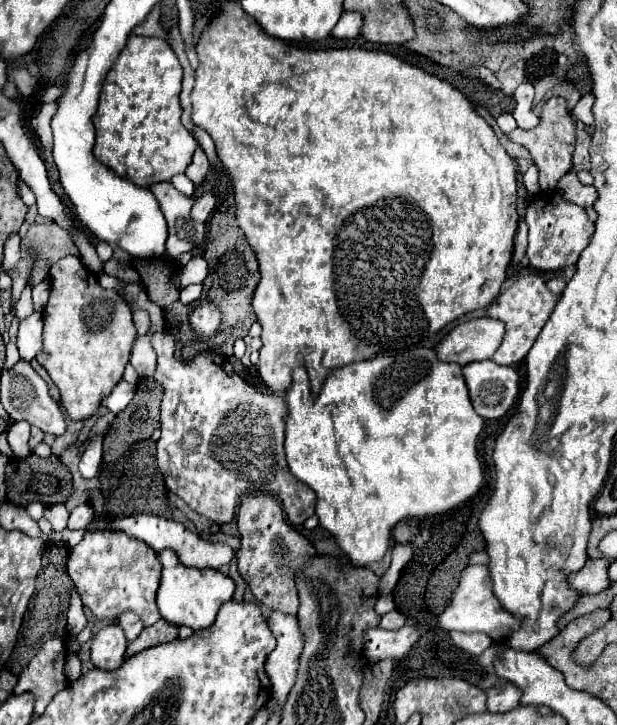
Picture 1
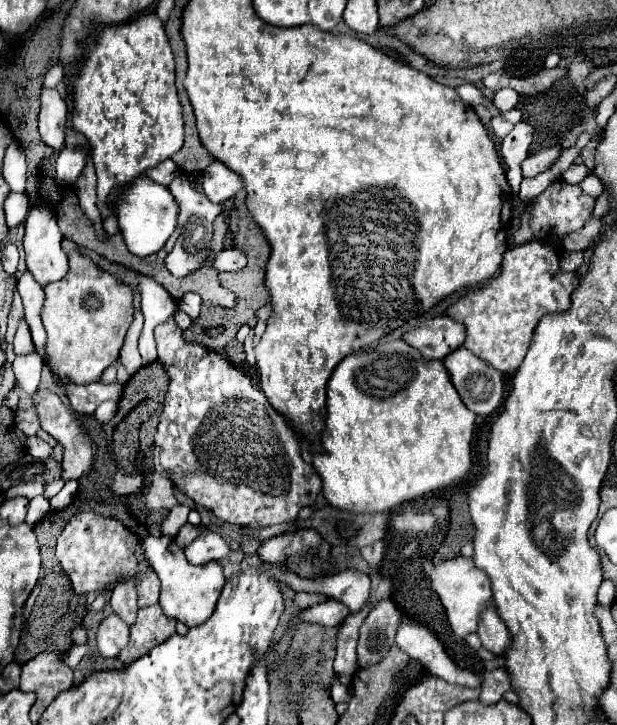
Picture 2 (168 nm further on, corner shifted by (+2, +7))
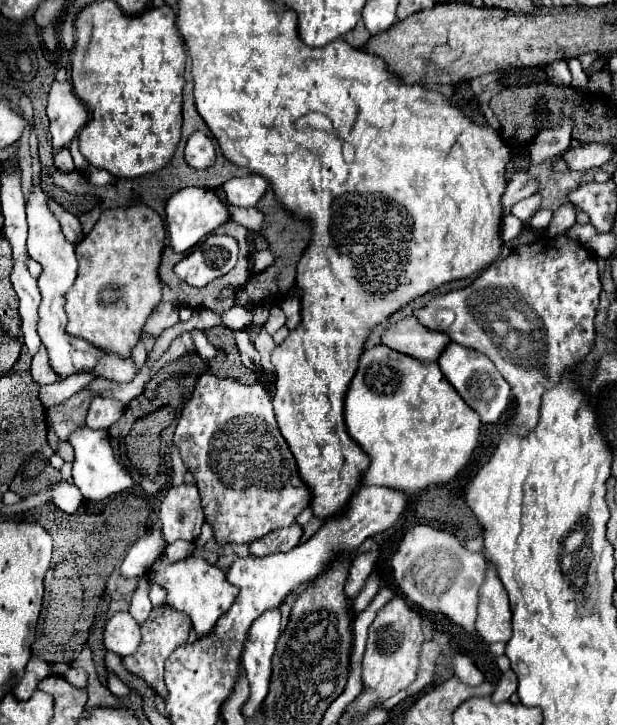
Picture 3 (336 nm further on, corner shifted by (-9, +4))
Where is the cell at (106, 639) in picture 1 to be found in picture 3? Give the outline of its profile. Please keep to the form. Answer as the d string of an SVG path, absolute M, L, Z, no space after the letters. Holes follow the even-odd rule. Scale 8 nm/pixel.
M117 612L105 626L105 646L107 650L127 656L137 652L141 644L139 624L129 616L129 612Z

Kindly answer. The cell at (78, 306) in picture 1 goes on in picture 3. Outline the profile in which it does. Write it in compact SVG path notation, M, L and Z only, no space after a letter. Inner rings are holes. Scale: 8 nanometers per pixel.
M135 204L129 208L105 210L101 218L95 222L93 230L77 244L79 272L75 284L71 286L65 298L65 312L69 318L67 334L73 338L81 338L107 354L117 354L121 358L127 358L133 346L139 342L149 314L161 300L161 282L157 268L161 260L163 240L165 240L163 220L151 208L143 204Z

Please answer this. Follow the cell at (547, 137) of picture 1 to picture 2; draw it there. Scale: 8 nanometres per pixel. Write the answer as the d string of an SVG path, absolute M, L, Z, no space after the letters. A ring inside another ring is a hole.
M492 117L492 129L494 129L494 133L502 139L502 137L506 137L506 135L510 133L512 123L506 121L506 119L502 119L502 117Z

